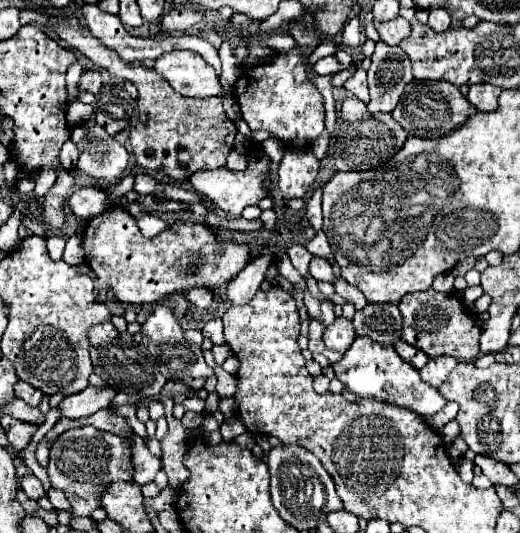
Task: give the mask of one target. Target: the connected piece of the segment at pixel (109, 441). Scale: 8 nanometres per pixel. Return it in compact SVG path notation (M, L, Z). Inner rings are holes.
M82 426L66 430L60 434L50 448L48 476L54 488L62 490L72 504L74 516L90 516L98 508L98 498L102 490L116 480L132 480L132 450L130 444L110 432L98 430L94 426Z

